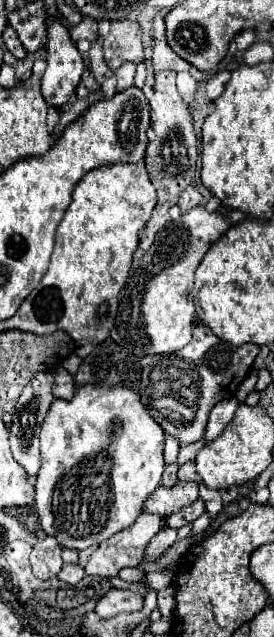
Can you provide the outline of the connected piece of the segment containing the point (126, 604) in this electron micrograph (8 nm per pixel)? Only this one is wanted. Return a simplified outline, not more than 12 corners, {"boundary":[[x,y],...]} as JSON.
{"boundary":[[111,589],[95,613],[111,619],[119,613],[141,611],[145,597],[135,591]]}

